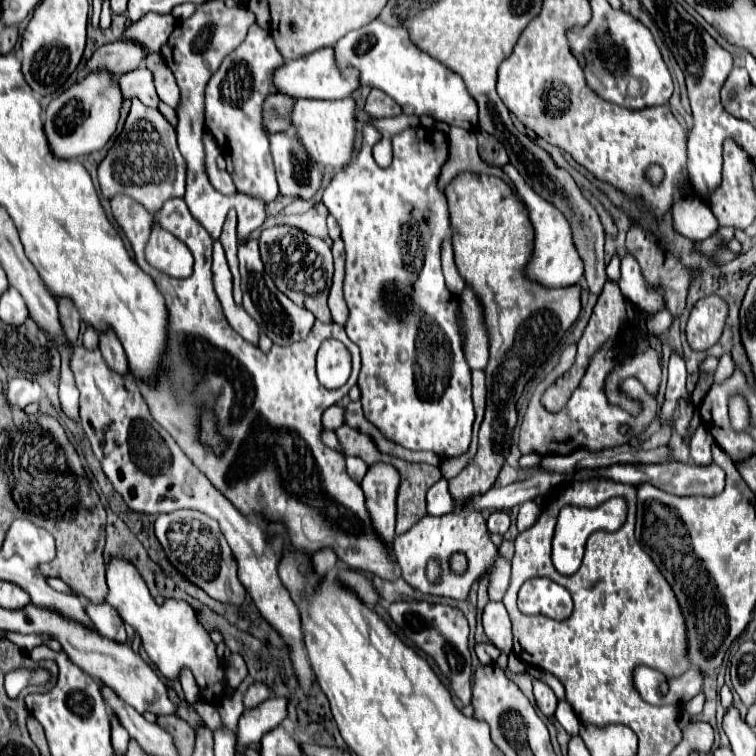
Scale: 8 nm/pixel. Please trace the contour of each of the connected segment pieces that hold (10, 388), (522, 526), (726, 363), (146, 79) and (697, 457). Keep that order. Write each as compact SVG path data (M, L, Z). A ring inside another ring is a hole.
M13 378L7 384L7 400L9 400L9 404L19 406L19 408L25 408L31 402L37 402L41 398L41 394L43 394L43 390L33 380Z
M527 502L521 506L519 510L519 516L517 516L517 530L527 530L531 524L535 524L535 520L539 518L539 508L533 504L533 502Z
M725 354L723 358L721 358L721 366L715 370L715 374L713 374L713 382L723 382L725 378L729 378L731 376L731 372L733 372L733 366L731 366L731 356L729 354Z
M143 64L139 68L115 78L115 82L121 88L123 100L139 98L147 106L157 106L159 104L159 96L155 92L155 84L153 84L153 74Z
M699 426L697 432L693 434L693 438L689 440L689 454L695 464L713 462L711 460L711 442L713 442L713 436L707 432L707 428Z

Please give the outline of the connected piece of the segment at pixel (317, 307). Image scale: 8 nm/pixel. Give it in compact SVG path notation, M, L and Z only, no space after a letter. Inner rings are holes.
M281 224L261 232L259 250L261 250L261 260L265 264L265 270L273 278L275 286L297 306L303 306L309 312L313 312L317 320L331 322L331 314L327 308L327 294L333 276L333 258L327 242L295 226Z

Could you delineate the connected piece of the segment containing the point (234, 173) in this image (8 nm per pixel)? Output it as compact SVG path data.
M253 24L247 38L231 56L227 56L227 60L223 60L205 88L205 126L213 132L227 160L227 172L241 194L261 198L265 204L277 198L279 188L269 152L269 136L261 128L261 106L267 94L275 94L271 74L283 62L269 32Z

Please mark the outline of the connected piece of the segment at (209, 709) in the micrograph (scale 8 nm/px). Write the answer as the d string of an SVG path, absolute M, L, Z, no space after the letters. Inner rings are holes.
M196 701L190 704L203 720L203 722L212 731L215 731L223 726L223 722L215 706L205 703L203 701Z

